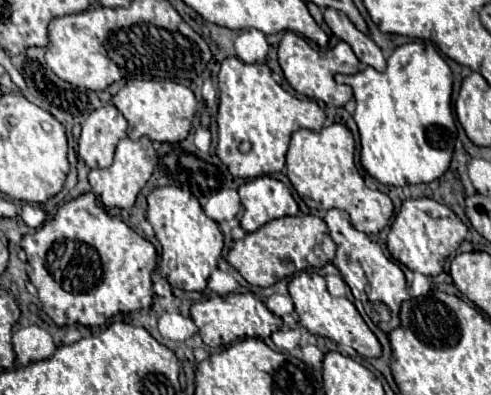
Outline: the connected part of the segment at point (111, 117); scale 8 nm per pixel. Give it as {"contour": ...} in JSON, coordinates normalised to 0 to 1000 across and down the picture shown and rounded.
{"contour":[[[212,266],[179,291],[167,311],[167,342],[159,352],[159,392],[183,428],[224,423],[232,377],[244,352],[257,347],[261,311],[232,266]]]}

